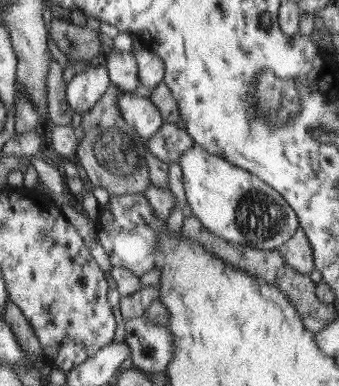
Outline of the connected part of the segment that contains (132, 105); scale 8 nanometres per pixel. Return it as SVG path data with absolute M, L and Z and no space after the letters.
M123 92L119 93L119 110L123 120L132 126L143 140L157 134L157 131L164 126L164 117L153 101L146 97Z

